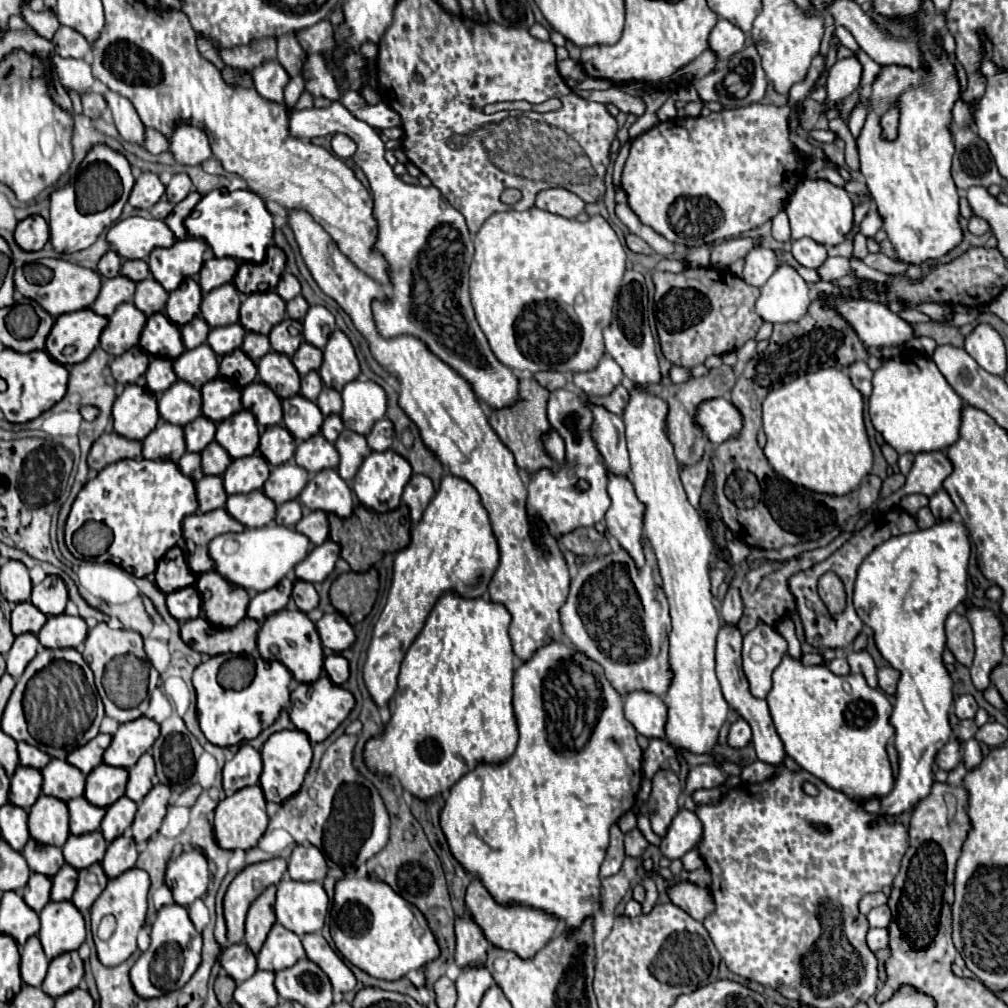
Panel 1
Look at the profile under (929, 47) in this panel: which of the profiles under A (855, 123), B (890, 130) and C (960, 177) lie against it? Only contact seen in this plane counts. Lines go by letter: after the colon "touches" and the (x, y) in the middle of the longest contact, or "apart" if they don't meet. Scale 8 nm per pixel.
A: touches (863, 124)
B: touches (897, 123)
C: touches (951, 161)

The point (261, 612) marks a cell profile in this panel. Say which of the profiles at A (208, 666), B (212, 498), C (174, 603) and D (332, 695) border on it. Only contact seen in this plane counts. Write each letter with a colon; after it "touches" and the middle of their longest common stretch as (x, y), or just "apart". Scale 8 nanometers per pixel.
A: apart
B: apart
C: apart
D: apart

